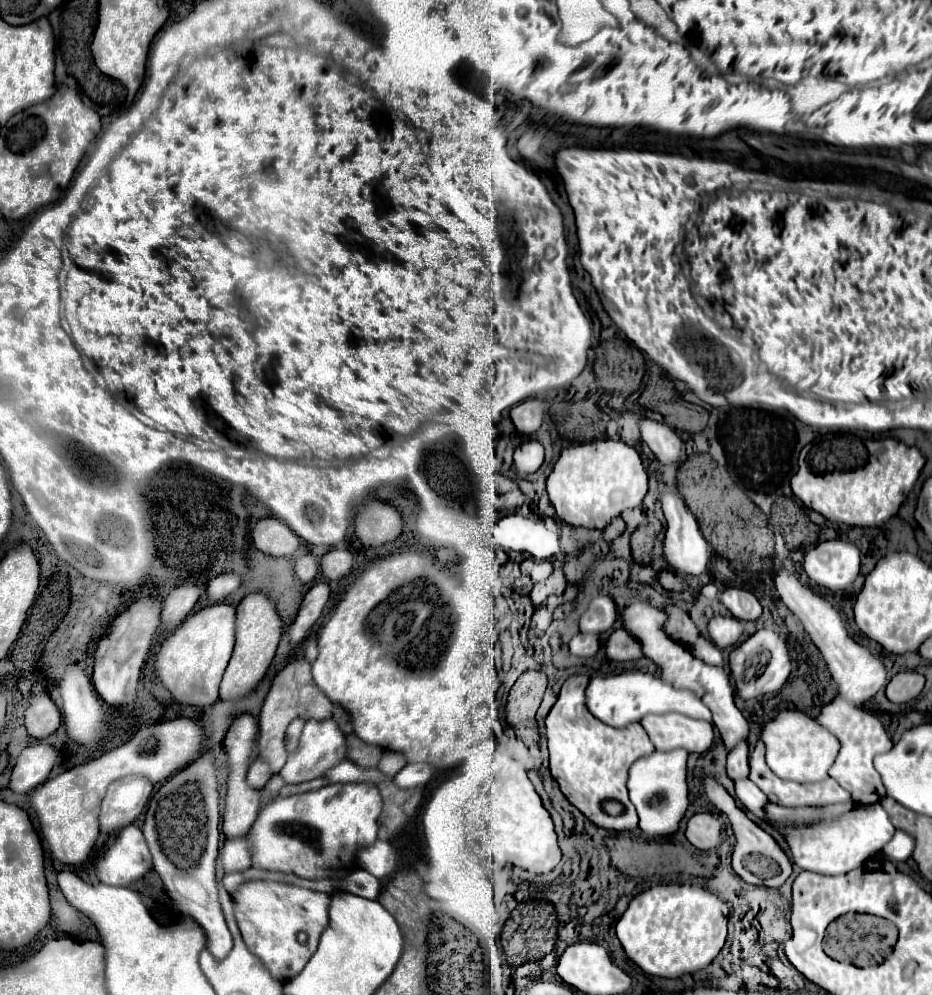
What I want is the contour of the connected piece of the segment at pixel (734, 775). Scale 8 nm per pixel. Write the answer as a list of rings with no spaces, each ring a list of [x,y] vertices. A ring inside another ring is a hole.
[[[741,741],[741,745],[737,745],[737,749],[733,749],[733,753],[727,755],[727,775],[733,781],[739,779],[747,779],[749,777],[749,749],[747,749],[747,741]]]

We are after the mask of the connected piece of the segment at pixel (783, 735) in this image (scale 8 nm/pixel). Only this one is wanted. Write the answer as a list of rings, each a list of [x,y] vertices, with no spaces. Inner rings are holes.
[[[783,709],[775,719],[763,721],[759,731],[761,741],[767,749],[767,765],[769,769],[781,777],[797,783],[815,783],[827,779],[827,771],[835,763],[839,755],[839,739],[821,727],[813,717],[797,709]]]

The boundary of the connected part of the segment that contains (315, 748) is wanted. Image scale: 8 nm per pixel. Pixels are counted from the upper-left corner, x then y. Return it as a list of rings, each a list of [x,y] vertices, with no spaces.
[[[323,719],[323,721],[307,721],[299,749],[289,755],[285,767],[281,769],[281,777],[285,783],[305,783],[317,777],[323,777],[327,769],[331,769],[335,763],[339,763],[345,757],[345,735],[339,729],[339,725],[333,719]]]

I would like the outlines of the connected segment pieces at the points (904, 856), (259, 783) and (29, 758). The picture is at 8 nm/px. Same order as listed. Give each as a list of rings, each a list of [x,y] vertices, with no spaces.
[[[897,831],[893,835],[893,839],[883,847],[883,853],[889,861],[895,861],[895,863],[901,863],[901,861],[907,861],[909,855],[913,851],[913,837],[903,833],[903,831]]]
[[[255,759],[249,767],[249,773],[247,773],[247,783],[255,789],[263,789],[267,785],[267,781],[271,779],[271,773],[269,773],[269,765],[265,765],[263,759]]]
[[[37,741],[29,747],[25,747],[13,767],[9,789],[15,793],[29,793],[37,785],[45,783],[49,779],[51,769],[55,767],[59,759],[59,753],[53,745],[45,741]]]

